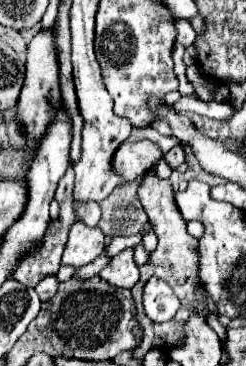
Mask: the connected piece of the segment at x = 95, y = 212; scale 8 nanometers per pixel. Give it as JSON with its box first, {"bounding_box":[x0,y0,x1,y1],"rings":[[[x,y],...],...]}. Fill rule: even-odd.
{"bounding_box":[79,202,101,224],"rings":[[[85,202],[85,216],[79,216],[79,220],[83,224],[97,224],[101,219],[101,209],[98,203],[96,202]]]}

